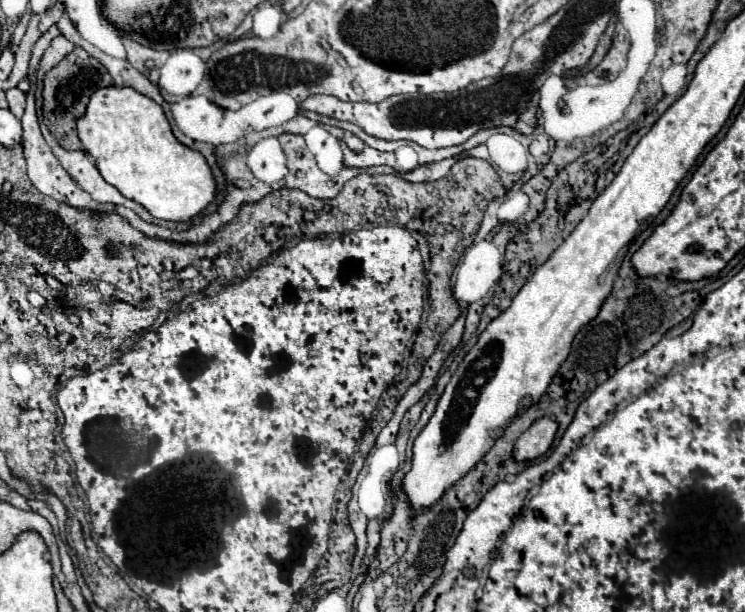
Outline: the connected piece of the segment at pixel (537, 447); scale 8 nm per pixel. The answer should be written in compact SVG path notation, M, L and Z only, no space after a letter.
M542 418L536 420L514 444L514 460L516 462L526 462L526 460L536 460L538 456L546 454L550 448L554 434L556 434L558 424L554 420Z

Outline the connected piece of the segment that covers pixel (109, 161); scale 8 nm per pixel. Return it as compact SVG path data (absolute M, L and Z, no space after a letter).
M98 88L82 118L76 120L84 152L96 158L100 176L122 196L142 204L160 220L188 222L200 214L216 194L216 184L204 156L180 144L162 112L162 106L134 88Z

